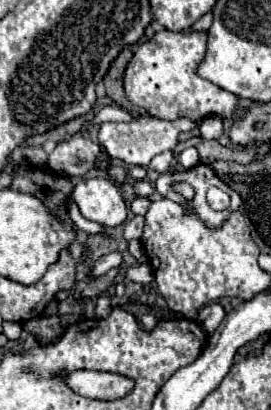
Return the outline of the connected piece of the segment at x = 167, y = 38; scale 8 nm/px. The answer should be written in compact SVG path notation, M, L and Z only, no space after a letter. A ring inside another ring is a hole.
M160 30L150 40L142 42L124 72L124 90L128 100L162 120L190 118L192 122L200 122L210 114L234 118L240 98L196 74L196 68L206 54L206 40L206 32Z

